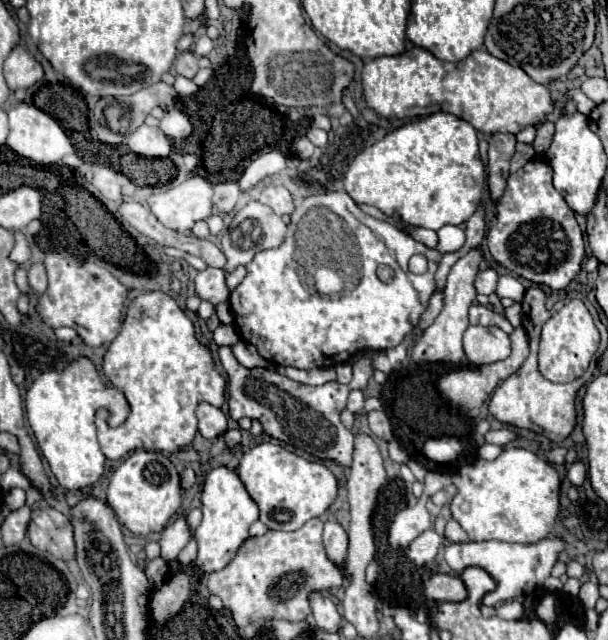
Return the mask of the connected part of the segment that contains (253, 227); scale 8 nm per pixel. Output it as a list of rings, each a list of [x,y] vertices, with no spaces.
[[[248,202],[230,222],[228,230],[222,234],[222,252],[228,258],[226,262],[226,272],[232,272],[238,264],[248,264],[258,250],[274,248],[284,242],[286,236],[286,224],[274,210],[260,202]]]

